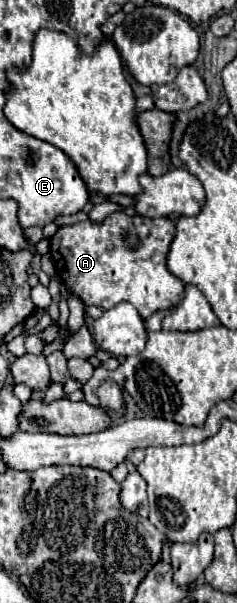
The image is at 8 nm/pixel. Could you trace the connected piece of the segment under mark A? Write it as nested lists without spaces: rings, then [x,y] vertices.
[[[112,212],[102,222],[84,220],[72,226],[60,226],[58,232],[50,238],[50,258],[56,266],[56,274],[62,280],[62,284],[86,306],[94,304],[102,310],[108,310],[118,302],[130,302],[142,318],[148,318],[158,310],[168,310],[176,306],[184,296],[184,282],[174,274],[170,274],[166,268],[166,254],[174,238],[174,232],[176,226],[166,216],[162,218],[138,216],[136,224],[134,216],[128,216],[124,212]]]

